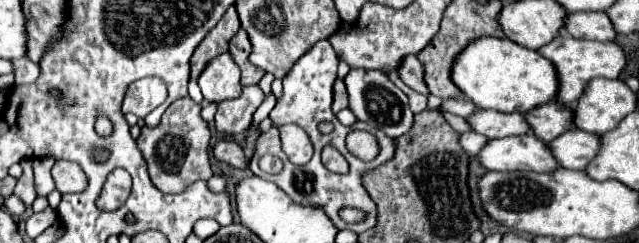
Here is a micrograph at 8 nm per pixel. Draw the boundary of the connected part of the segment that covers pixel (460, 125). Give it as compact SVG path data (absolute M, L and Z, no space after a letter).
M442 111L442 115L446 117L446 121L458 131L458 133L466 133L466 131L470 131L472 127L466 123L466 119L462 119L462 117L456 117L456 115L450 115L450 113L444 113Z

